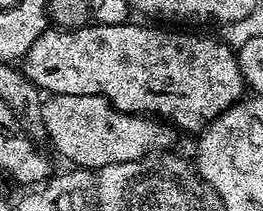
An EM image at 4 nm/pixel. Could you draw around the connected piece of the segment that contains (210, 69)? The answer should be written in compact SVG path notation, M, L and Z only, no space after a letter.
M88 23L79 29L47 28L43 31L43 35L39 35L39 39L35 39L35 43L31 43L31 51L27 51L27 55L20 62L19 68L27 79L31 79L31 83L35 83L38 89L46 94L56 95L62 93L63 95L95 95L96 97L105 97L120 113L135 113L160 119L162 122L171 123L174 130L180 131L182 129L185 133L193 133L192 135L200 134L201 130L205 126L210 125L218 115L230 109L246 96L247 86L243 75L239 71L239 63L237 62L234 46L227 44L220 36L204 37L201 33L168 33L167 30L156 29L153 25L133 24L98 25L96 23Z

